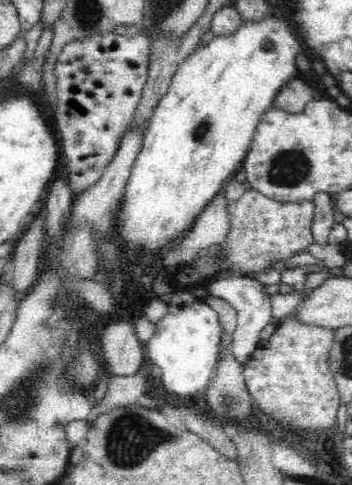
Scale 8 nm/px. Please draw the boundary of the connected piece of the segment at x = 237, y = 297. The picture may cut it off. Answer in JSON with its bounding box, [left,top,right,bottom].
[206,276,271,365]

